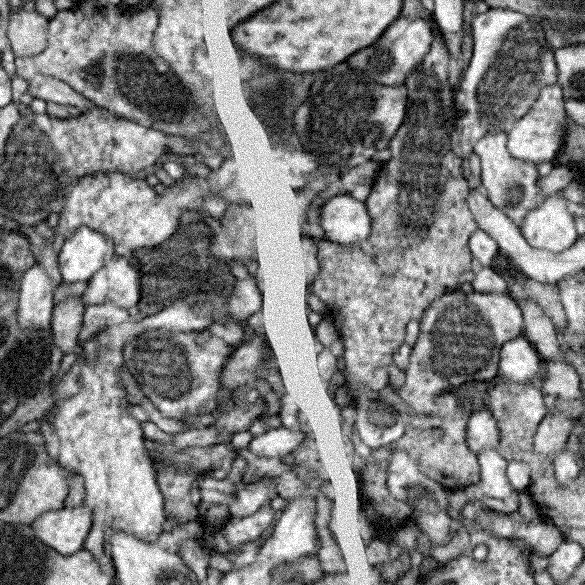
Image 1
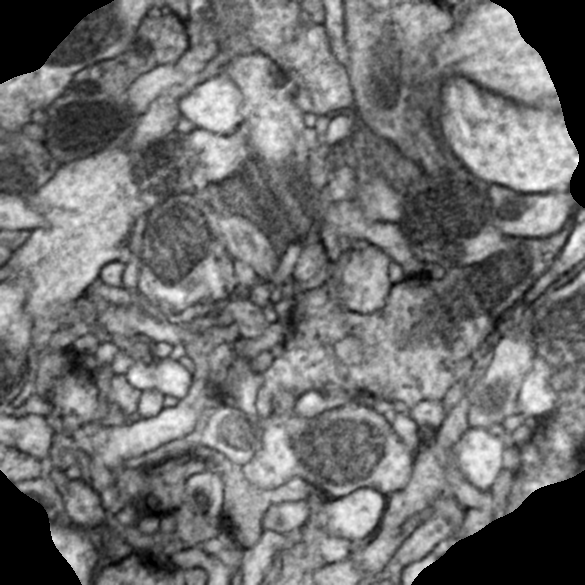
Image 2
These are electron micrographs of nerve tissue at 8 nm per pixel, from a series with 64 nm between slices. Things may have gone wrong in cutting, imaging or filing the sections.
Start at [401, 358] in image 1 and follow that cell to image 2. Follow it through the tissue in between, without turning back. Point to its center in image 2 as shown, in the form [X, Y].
[311, 404]

